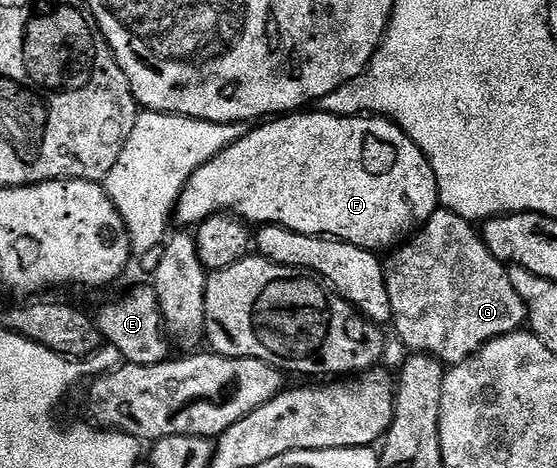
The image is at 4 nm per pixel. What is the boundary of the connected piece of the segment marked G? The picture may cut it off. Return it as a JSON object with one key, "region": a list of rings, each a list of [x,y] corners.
{"region":[[[440,209],[429,217],[418,234],[392,250],[385,259],[391,318],[400,341],[408,347],[408,352],[432,355],[444,365],[464,363],[489,341],[520,330],[527,323],[527,307],[517,289],[513,289],[508,268],[489,253],[483,244],[482,234],[471,227],[474,227],[472,220]]]}

